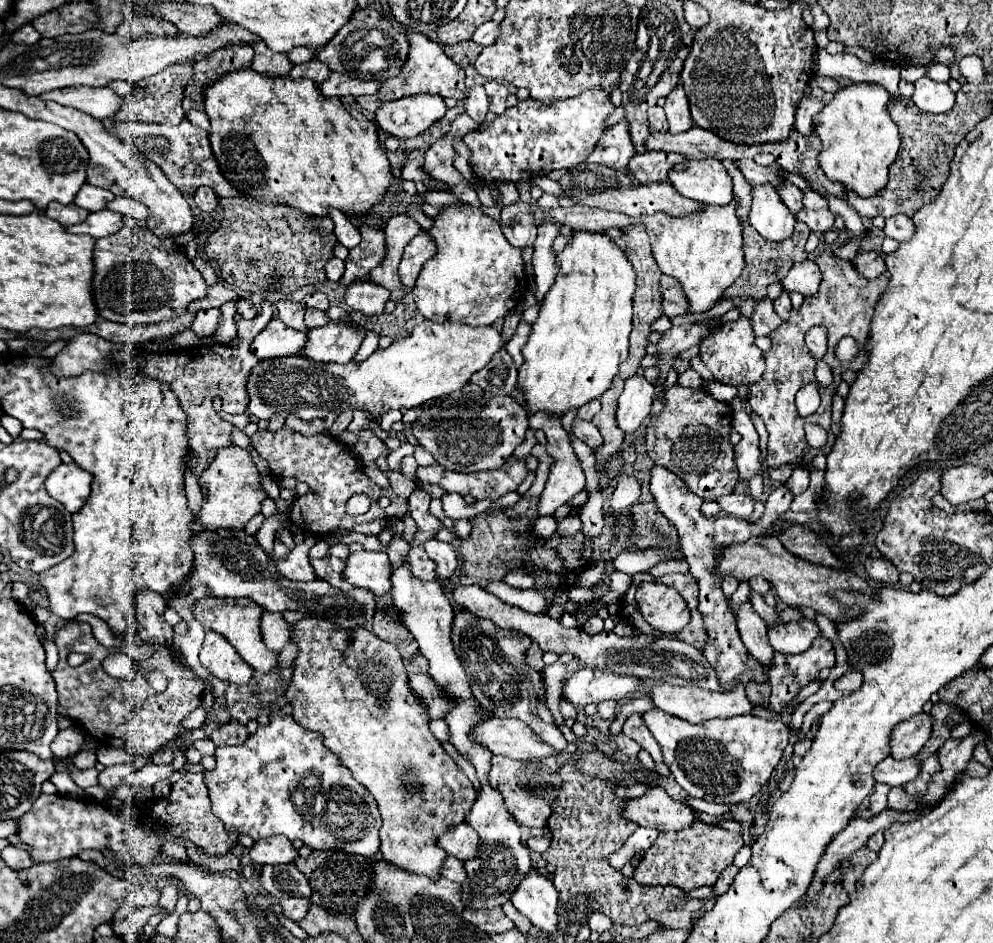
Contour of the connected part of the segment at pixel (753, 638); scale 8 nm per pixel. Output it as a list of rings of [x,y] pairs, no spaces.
[[[749,600],[735,608],[735,618],[737,618],[737,628],[741,632],[743,644],[747,646],[749,654],[755,660],[761,660],[765,668],[769,668],[775,650],[767,640],[767,624],[761,620],[761,616],[755,612]]]

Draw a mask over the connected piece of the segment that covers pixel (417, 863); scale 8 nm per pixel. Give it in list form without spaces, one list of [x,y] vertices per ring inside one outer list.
[[[305,618],[293,624],[293,640],[299,646],[299,654],[293,662],[293,680],[285,694],[293,706],[293,718],[303,728],[319,732],[323,744],[343,760],[353,772],[353,778],[377,800],[383,818],[383,856],[411,872],[439,878],[439,868],[447,854],[435,840],[447,828],[465,822],[465,816],[475,802],[475,788],[431,734],[427,712],[419,708],[419,700],[415,700],[415,694],[407,688],[407,670],[399,650],[393,644],[379,640],[363,626],[341,630],[335,628],[335,624],[317,618]]]

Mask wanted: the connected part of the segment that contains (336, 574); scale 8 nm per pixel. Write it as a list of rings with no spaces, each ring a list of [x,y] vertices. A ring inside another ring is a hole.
[[[325,556],[321,560],[313,560],[313,566],[321,580],[327,580],[331,586],[341,588],[341,582],[343,582],[343,560],[341,558]]]

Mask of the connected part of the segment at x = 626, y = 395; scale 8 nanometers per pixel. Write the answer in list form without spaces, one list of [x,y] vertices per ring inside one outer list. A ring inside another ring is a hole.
[[[631,376],[625,380],[625,390],[617,400],[617,426],[631,434],[649,416],[653,404],[653,386],[643,376]]]

